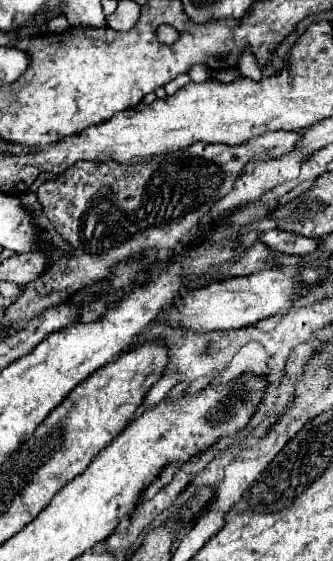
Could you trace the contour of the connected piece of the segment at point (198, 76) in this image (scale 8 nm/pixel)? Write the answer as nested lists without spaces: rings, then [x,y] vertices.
[[[194,65],[187,73],[191,81],[196,83],[203,82],[211,76],[211,70],[204,65]]]

